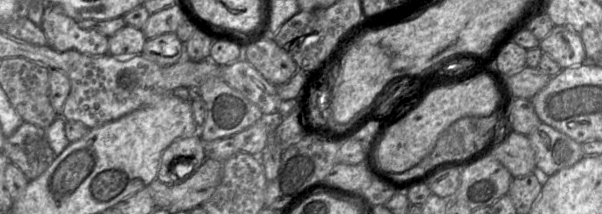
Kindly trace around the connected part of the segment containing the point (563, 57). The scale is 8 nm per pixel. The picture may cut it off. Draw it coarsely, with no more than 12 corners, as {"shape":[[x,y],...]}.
{"shape":[[554,25],[539,47],[562,68],[586,61],[580,34]]}

